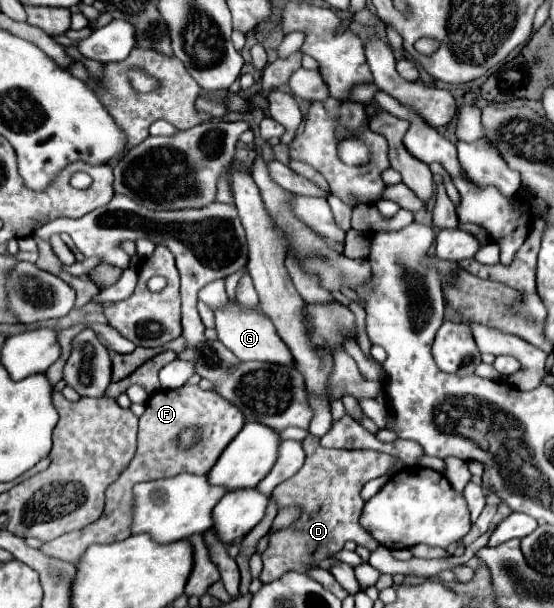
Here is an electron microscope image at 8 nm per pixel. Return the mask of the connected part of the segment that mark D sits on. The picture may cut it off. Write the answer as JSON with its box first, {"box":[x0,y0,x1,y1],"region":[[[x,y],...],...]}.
{"box":[260,435,394,583],"region":[[[308,435],[302,441],[302,447],[306,453],[306,463],[302,465],[302,469],[272,491],[272,497],[278,501],[278,507],[298,505],[302,507],[302,515],[290,527],[270,537],[268,549],[264,551],[264,573],[260,575],[262,583],[274,581],[286,571],[304,573],[310,569],[312,563],[322,561],[330,553],[340,551],[347,541],[354,541],[371,552],[379,545],[358,525],[358,517],[362,513],[360,489],[370,479],[386,475],[394,463],[394,457],[364,449],[326,449],[314,435]]]}

